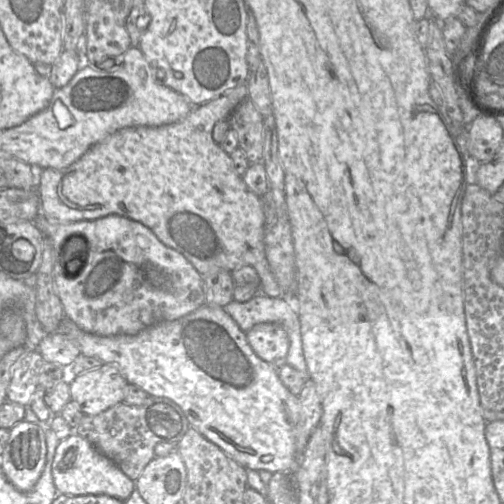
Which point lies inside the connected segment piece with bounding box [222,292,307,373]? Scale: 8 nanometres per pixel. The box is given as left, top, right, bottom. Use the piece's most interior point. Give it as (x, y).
(261, 308)

